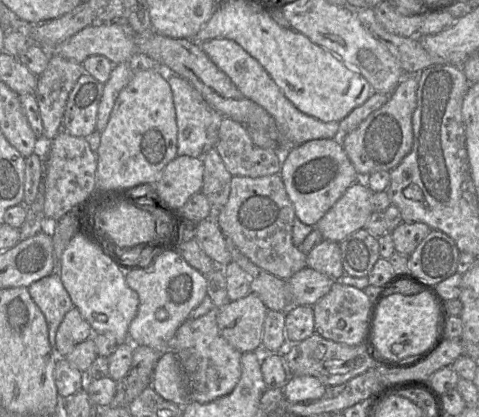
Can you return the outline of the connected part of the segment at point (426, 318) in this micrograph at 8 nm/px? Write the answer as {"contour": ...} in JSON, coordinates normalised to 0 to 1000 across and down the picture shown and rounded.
{"contour":[[[898,703],[814,705],[781,736],[770,782],[768,832],[787,859],[831,866],[889,839],[912,799],[914,734]]]}

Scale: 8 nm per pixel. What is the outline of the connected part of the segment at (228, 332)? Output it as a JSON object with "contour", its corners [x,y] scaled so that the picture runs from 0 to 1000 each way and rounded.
{"contour":[[[528,700],[453,739],[451,770],[461,803],[503,847],[547,832],[557,736]]]}

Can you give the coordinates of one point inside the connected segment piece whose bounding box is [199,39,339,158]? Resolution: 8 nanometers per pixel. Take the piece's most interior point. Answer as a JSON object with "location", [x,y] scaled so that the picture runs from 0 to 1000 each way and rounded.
{"location":[516,177]}

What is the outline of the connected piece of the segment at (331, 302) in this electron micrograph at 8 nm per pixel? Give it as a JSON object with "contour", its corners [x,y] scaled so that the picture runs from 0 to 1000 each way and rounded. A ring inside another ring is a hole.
{"contour":[[[699,674],[689,698],[651,734],[658,799],[706,823],[749,827],[760,803],[772,722],[758,695]]]}

